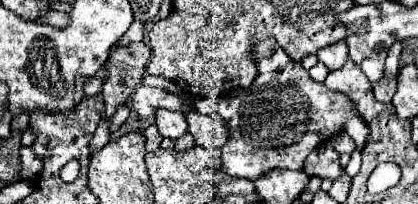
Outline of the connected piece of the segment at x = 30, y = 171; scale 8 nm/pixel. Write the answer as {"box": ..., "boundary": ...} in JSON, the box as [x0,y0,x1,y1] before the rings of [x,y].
{"box":[20,147,41,180],"boundary":[[[22,147],[20,149],[21,159],[21,180],[29,180],[32,176],[37,175],[41,170],[41,161],[37,159],[35,152],[29,147]]]}

